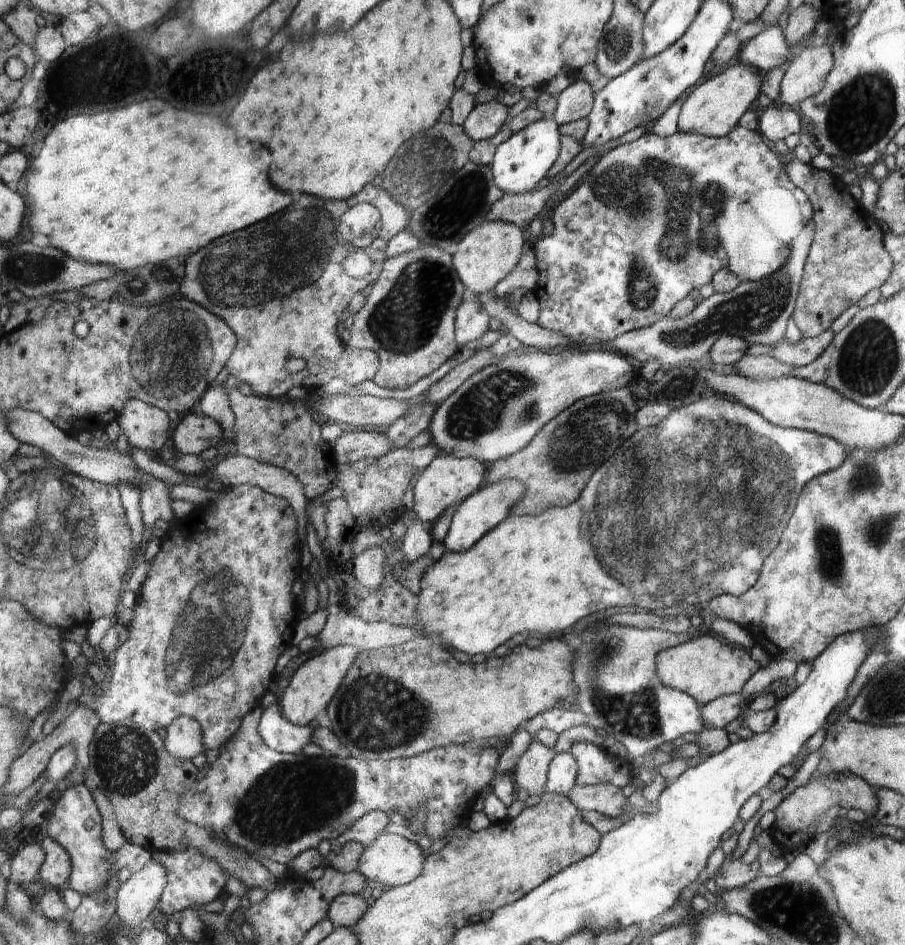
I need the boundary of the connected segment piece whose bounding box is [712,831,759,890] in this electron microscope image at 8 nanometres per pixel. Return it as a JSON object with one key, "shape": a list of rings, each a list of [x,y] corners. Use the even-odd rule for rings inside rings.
{"shape":[[[733,831],[727,837],[726,842],[722,842],[722,846],[719,846],[721,854],[719,867],[717,867],[719,873],[713,876],[712,887],[720,888],[720,890],[741,887],[758,876],[758,860],[751,864],[745,864],[740,857],[734,856],[737,849],[738,835],[736,831]]]}

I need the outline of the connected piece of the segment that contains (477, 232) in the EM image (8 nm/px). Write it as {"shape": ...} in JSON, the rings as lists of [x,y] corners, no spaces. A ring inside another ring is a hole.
{"shape":[[[485,220],[480,226],[473,228],[459,243],[458,250],[453,254],[453,265],[461,277],[461,281],[467,288],[468,295],[474,297],[486,293],[492,293],[495,286],[506,278],[518,264],[522,256],[522,246],[524,246],[524,232],[515,224],[506,221]]]}

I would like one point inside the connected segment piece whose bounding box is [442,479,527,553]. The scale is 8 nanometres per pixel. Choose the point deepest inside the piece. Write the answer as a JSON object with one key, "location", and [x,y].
{"location":[477,515]}

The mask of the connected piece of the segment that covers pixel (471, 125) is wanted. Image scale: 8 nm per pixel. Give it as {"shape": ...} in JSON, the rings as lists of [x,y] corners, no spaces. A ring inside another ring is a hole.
{"shape":[[[492,100],[486,103],[478,103],[464,121],[465,133],[475,142],[492,138],[498,129],[509,118],[510,108]]]}

